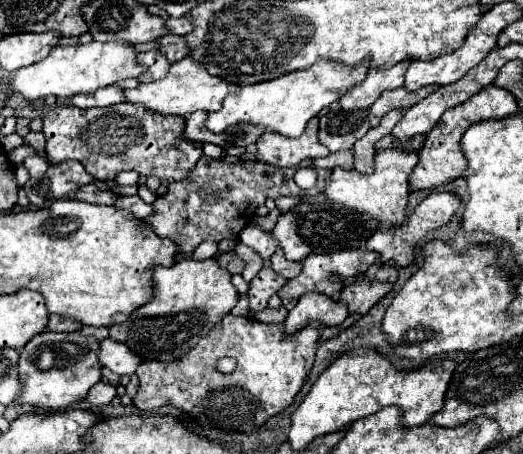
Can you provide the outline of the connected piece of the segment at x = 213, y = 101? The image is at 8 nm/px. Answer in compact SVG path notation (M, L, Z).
M185 57L177 63L171 65L169 73L159 79L159 81L151 81L147 85L139 85L137 89L125 89L125 97L129 103L141 103L147 109L153 109L161 115L187 115L187 113L195 113L195 111L219 111L223 107L223 99L229 93L237 93L239 85L231 85L227 81L223 81L221 77L209 75L207 69L203 69L203 65L199 65L199 61L191 61L191 57Z

